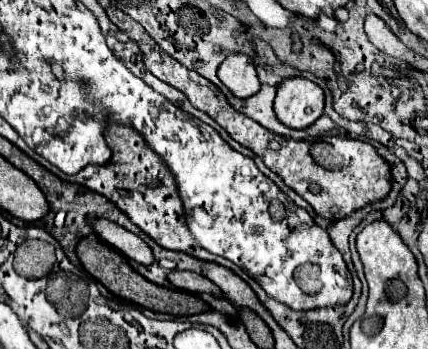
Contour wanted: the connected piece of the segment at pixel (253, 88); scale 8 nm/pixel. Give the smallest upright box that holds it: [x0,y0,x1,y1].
[218,53,260,99]

